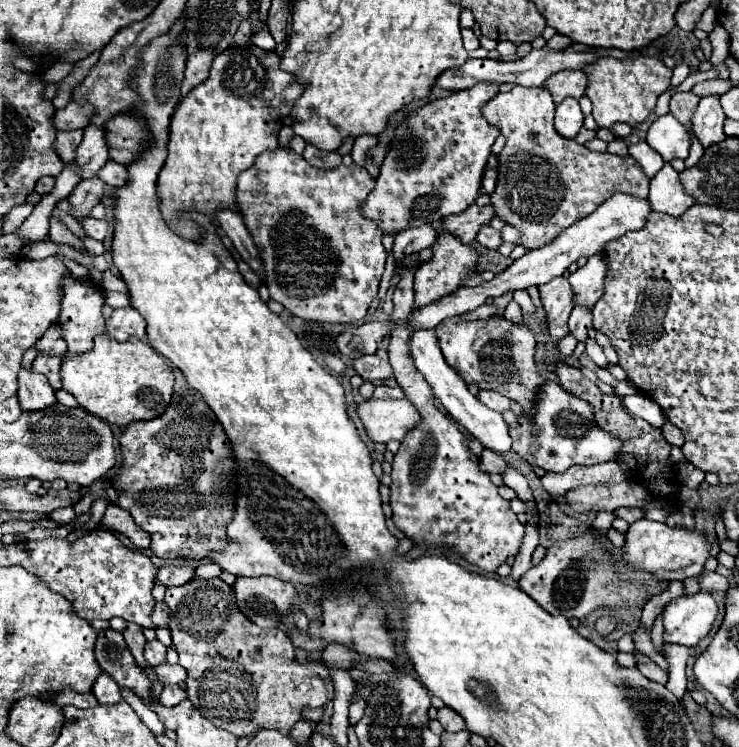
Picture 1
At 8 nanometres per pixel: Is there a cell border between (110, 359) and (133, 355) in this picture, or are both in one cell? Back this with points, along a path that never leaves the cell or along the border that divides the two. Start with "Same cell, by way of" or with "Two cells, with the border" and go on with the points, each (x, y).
Same cell, by way of (121, 355)

